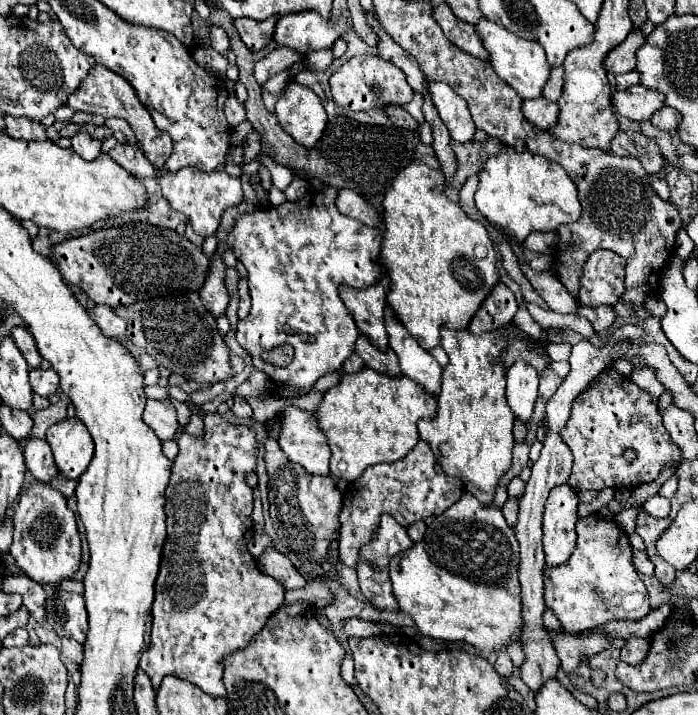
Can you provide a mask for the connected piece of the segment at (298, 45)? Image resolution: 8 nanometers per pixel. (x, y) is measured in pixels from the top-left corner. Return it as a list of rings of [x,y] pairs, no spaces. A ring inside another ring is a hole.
[[[299,12],[299,14],[291,14],[291,16],[281,16],[275,28],[275,42],[277,46],[287,46],[293,48],[297,52],[303,52],[303,56],[307,56],[313,50],[321,50],[321,48],[331,48],[333,42],[347,30],[347,18],[327,18],[323,20],[323,16],[319,16],[319,12]]]

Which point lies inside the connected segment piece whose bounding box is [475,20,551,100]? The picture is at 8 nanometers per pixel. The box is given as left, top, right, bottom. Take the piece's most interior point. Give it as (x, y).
(521, 63)

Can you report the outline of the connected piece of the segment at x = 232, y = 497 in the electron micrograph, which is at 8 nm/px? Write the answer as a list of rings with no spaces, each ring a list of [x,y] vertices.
[[[205,414],[205,436],[195,438],[183,432],[177,438],[179,454],[175,458],[171,480],[167,486],[167,542],[163,550],[161,570],[155,584],[151,642],[141,656],[139,668],[151,678],[157,690],[161,680],[171,674],[199,686],[207,694],[227,696],[223,686],[223,660],[247,648],[253,636],[257,636],[269,616],[283,602],[283,586],[257,568],[255,558],[247,550],[247,542],[253,534],[253,490],[245,484],[245,474],[255,470],[257,440],[249,428],[233,426],[221,420],[219,414]]]

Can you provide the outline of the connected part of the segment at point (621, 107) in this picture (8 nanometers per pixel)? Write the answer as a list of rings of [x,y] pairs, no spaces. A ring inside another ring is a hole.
[[[637,84],[633,88],[615,92],[613,106],[621,116],[633,122],[645,122],[653,116],[655,110],[665,106],[665,96],[657,90],[649,90],[643,84]]]

